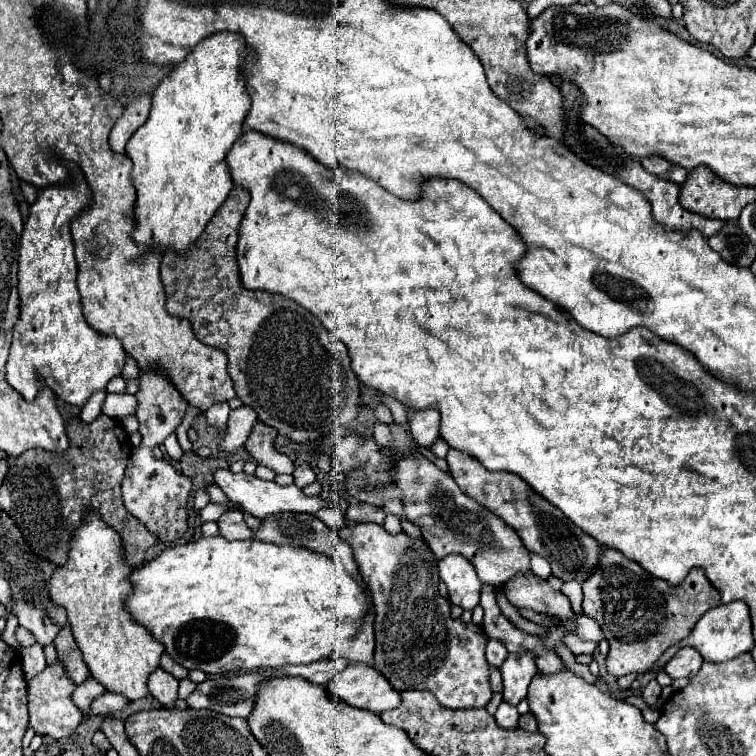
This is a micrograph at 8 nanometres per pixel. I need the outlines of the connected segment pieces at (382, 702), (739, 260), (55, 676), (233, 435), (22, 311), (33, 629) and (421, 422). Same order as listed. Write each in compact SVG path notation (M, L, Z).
M363 662L345 666L327 684L327 690L343 704L351 704L375 714L399 706L399 692L387 682L387 678L383 678L383 674Z
M735 220L725 222L725 226L709 238L709 246L723 256L723 260L749 268L755 260L755 246L747 238L747 234L739 228Z
M59 662L53 666L47 666L39 676L31 678L27 682L29 696L27 696L27 708L29 708L29 726L35 730L35 734L51 736L51 738L63 738L75 732L75 728L81 722L81 712L71 700L71 692L75 688L73 682L67 682L67 676L63 674L63 668Z
M241 406L237 410L231 410L227 434L219 442L219 448L227 454L233 454L237 448L241 448L245 444L255 422L257 422L257 414L249 406Z
M71 166L73 182L39 190L37 202L29 208L29 218L19 250L19 320L12 332L6 362L7 384L25 400L35 400L41 382L65 404L83 406L93 392L105 390L111 378L121 376L125 350L117 338L99 338L85 324L77 290L77 262L71 242L71 218L91 202L83 184L83 174Z
M13 600L13 606L15 606L15 616L19 618L19 624L23 628L27 628L41 646L47 646L55 640L59 626L55 626L43 610L39 610L35 606L19 606L19 602L15 602L15 600Z
M423 410L415 412L409 418L409 428L413 438L425 446L431 448L431 444L439 438L439 412L437 410Z

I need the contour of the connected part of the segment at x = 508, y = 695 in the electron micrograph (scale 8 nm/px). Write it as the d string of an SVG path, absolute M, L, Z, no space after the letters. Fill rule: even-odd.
M531 652L509 654L507 662L501 666L503 700L517 706L527 696L527 686L535 674L535 656Z

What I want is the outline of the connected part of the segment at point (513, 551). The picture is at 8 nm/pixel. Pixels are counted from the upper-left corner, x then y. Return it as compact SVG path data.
M399 424L391 426L391 434L395 438L395 446L391 446L397 478L395 482L399 482L399 488L405 494L405 514L421 528L423 540L431 548L433 556L437 560L449 554L465 556L475 566L479 580L491 586L503 586L519 574L531 574L529 550L521 542L519 534L499 516L491 514L485 506L467 496L451 474L439 470L431 460L421 456Z

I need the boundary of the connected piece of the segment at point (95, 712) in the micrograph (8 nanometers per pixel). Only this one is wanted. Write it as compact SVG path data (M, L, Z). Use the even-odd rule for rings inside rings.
M105 692L101 696L97 696L93 702L91 702L91 708L89 708L89 716L103 716L103 714L109 714L109 712L117 712L121 708L127 706L127 700L119 694L111 694L111 692Z

